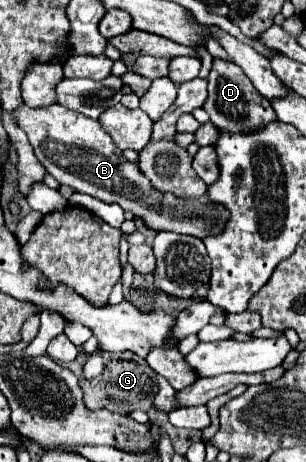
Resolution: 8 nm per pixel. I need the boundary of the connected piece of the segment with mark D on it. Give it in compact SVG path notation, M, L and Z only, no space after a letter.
M218 57L212 61L212 71L208 75L208 99L202 107L206 109L206 113L210 115L210 121L216 127L226 127L228 131L252 131L276 119L276 113L268 103L268 99L264 99L264 95L256 91L256 87L240 71L240 67Z

